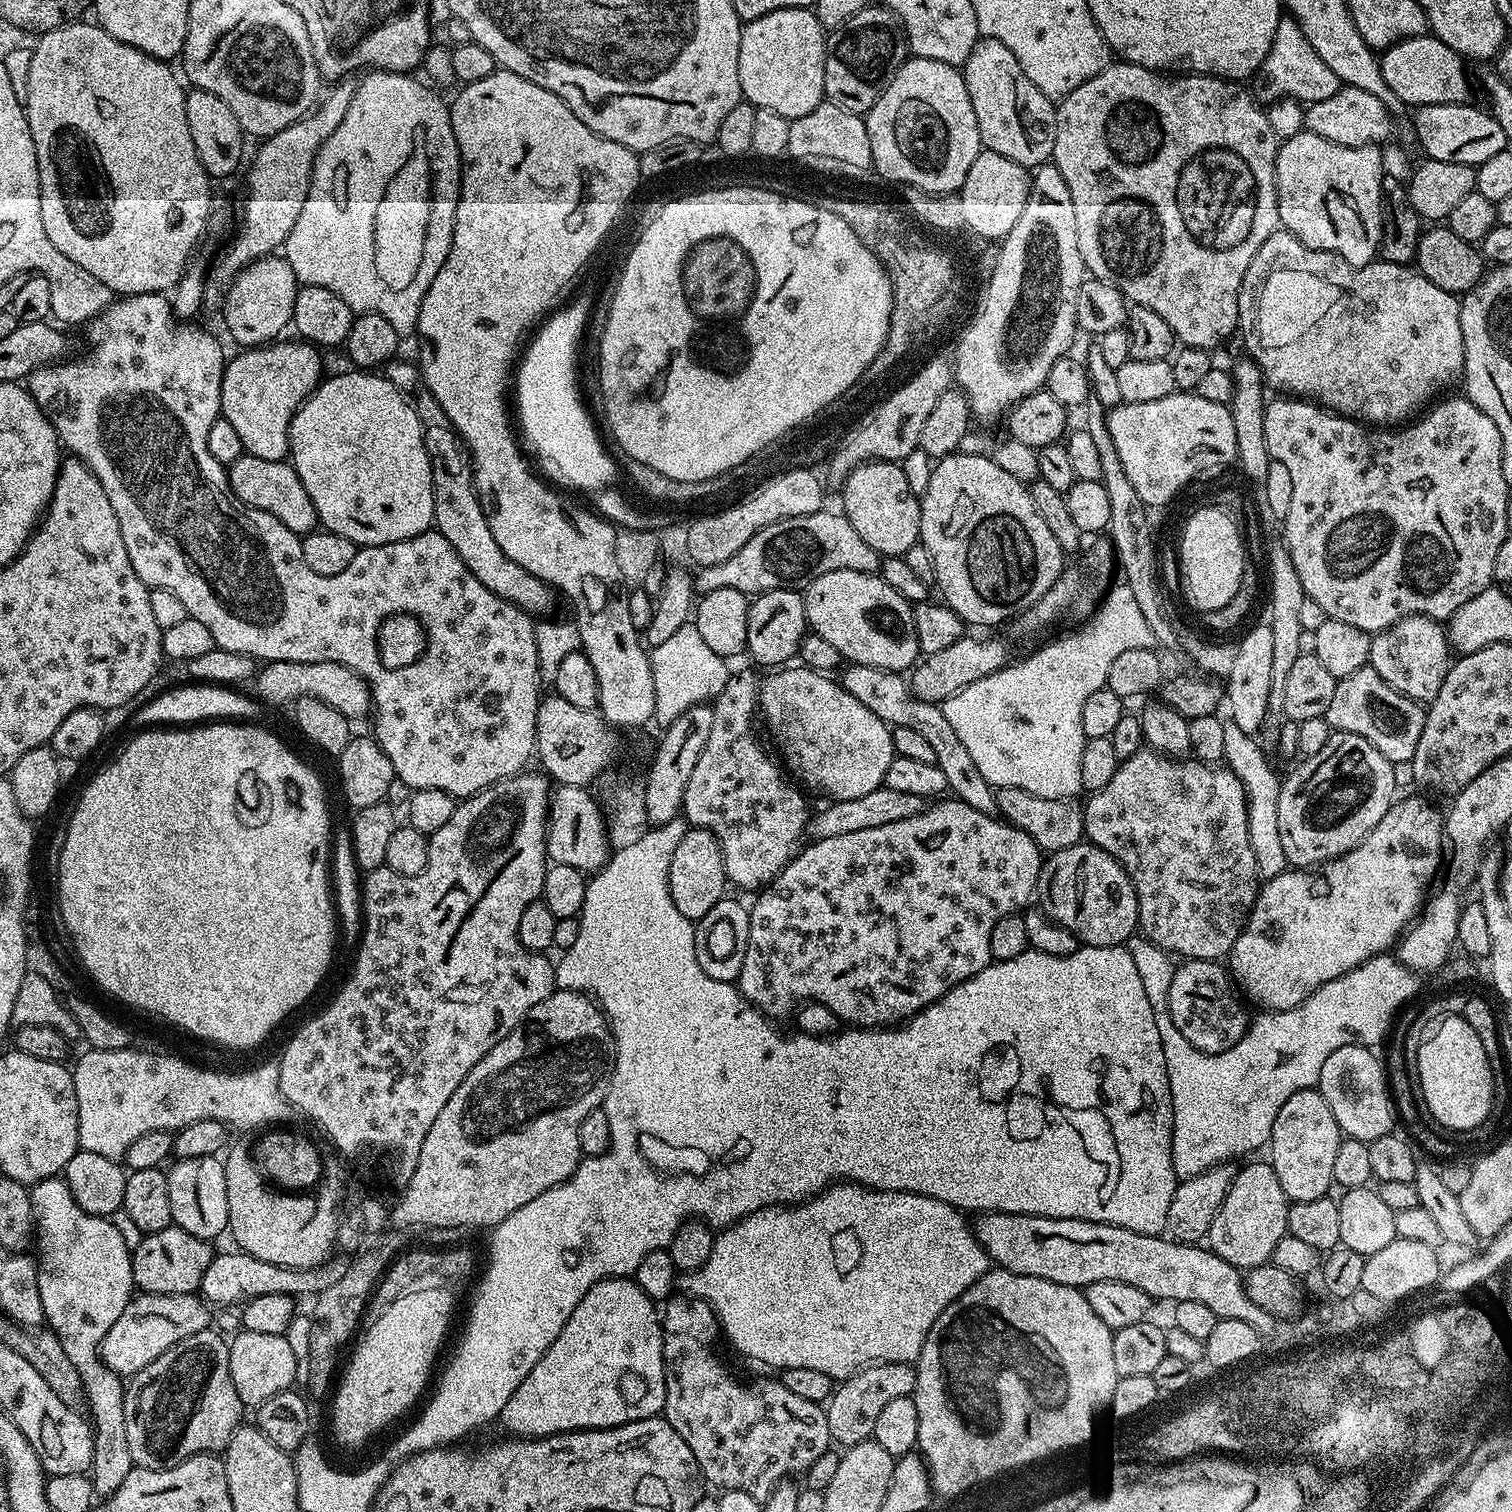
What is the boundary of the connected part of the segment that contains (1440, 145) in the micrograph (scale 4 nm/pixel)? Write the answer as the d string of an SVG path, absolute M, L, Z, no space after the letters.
M1422 104L1415 109L1414 140L1424 147L1423 155L1427 159L1479 166L1486 158L1509 147L1502 126L1498 126L1491 111L1475 108L1474 104Z

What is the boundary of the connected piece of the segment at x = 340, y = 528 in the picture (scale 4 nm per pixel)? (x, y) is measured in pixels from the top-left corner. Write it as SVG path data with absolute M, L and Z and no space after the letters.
M372 370L351 371L321 379L294 414L288 431L292 469L302 478L302 486L314 502L317 521L327 531L342 534L358 546L409 540L433 527L434 486L424 427L394 382Z

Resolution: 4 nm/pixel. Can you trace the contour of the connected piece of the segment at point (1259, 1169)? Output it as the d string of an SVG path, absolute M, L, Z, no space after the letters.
M1271 1163L1241 1167L1210 1226L1206 1237L1207 1247L1218 1254L1218 1258L1241 1270L1269 1263L1274 1254L1274 1246L1278 1246L1278 1238L1285 1236L1288 1231L1289 1203Z

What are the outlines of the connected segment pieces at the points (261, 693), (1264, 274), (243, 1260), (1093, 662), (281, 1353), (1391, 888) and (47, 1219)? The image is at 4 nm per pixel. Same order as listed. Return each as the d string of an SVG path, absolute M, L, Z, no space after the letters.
M273 660L265 663L257 671L254 677L256 684L255 695L259 697L265 705L284 704L295 702L301 696L313 696L322 698L338 714L342 714L350 722L356 720L369 719L373 711L372 689L367 680L363 680L354 670L342 666L338 662L286 662L285 660Z
M1278 230L1262 242L1262 250L1254 254L1238 294L1238 336L1244 339L1247 355L1260 367L1261 377L1269 389L1276 394L1291 394L1323 406L1333 414L1339 414L1357 422L1369 420L1372 426L1400 426L1423 413L1441 394L1447 393L1452 383L1459 381L1464 374L1464 339L1460 321L1460 300L1439 286L1428 281L1415 267L1407 264L1392 264L1389 260L1375 262L1355 268L1333 252L1319 252L1307 248L1296 236Z
M231 1250L213 1255L210 1266L202 1274L198 1292L209 1305L237 1304L258 1298L262 1294L286 1294L293 1298L300 1296L311 1297L326 1290L326 1286L334 1286L342 1274L346 1274L349 1261L329 1258L325 1264L318 1268L287 1268L286 1266L274 1266L274 1262L262 1262L262 1258L254 1258L250 1254L239 1250Z
M1123 582L1116 583L1113 583L1107 589L1099 608L1091 619L1083 625L1085 628L1081 632L1072 632L1069 636L1064 636L1061 640L1056 640L1053 644L1048 644L1045 648L1038 649L1033 656L1025 658L1024 664L1014 665L1015 663L1013 663L1011 666L999 668L997 672L990 674L986 678L978 678L978 682L970 682L970 686L966 686L966 690L962 690L944 701L942 707L946 718L950 721L950 726L954 726L954 734L958 734L958 738L962 741L962 746L966 746L966 751L969 752L970 758L974 758L974 766L978 766L982 778L986 778L993 789L998 789L1002 786L1018 786L1018 790L1026 790L1030 794L1038 794L1042 798L1076 798L1081 795L1082 750L1084 749L1084 741L1086 739L1082 730L1082 705L1085 704L1086 698L1090 698L1090 694L1094 694L1094 690L1107 685L1110 665L1114 662L1114 658L1118 658L1118 654L1124 653L1125 650L1142 650L1143 648L1157 647L1154 630L1150 630L1146 617L1143 616L1142 610L1138 606L1138 601L1134 598L1134 593L1130 591L1130 586Z
M237 1331L236 1337L231 1337L228 1353L230 1354L230 1378L234 1382L234 1390L238 1390L238 1398L246 1406L259 1406L262 1402L266 1402L266 1398L274 1398L274 1394L289 1391L296 1384L296 1359L294 1358L294 1350L290 1350L290 1342L287 1335L279 1336L278 1334L254 1334L253 1332Z
M1416 796L1410 797L1409 800L1400 798L1393 803L1392 808L1386 814L1386 818L1382 818L1382 822L1378 822L1378 826L1374 826L1374 830L1370 830L1370 834L1361 844L1354 846L1354 850L1350 850L1345 856L1339 856L1336 860L1329 860L1327 864L1323 865L1319 869L1320 876L1315 876L1317 873L1312 870L1285 870L1282 874L1265 879L1260 891L1256 894L1256 905L1248 913L1248 922L1240 931L1238 942L1234 942L1231 952L1226 957L1230 975L1238 985L1239 991L1245 997L1248 995L1254 1003L1261 1004L1259 1006L1261 1009L1274 1012L1290 1010L1302 1003L1310 994L1314 994L1314 990L1318 990L1326 982L1354 970L1359 964L1365 964L1370 958L1385 955L1403 937L1408 925L1420 915L1424 901L1441 871L1442 856L1440 860L1440 851L1445 851L1445 848L1446 837L1442 812L1436 808L1431 808L1426 801L1419 800Z
M52 1176L49 1180L43 1180L37 1184L33 1184L30 1188L30 1195L32 1198L32 1218L34 1221L34 1248L38 1253L36 1277L38 1278L38 1290L42 1294L44 1319L47 1327L62 1342L62 1350L66 1350L66 1355L70 1357L70 1362L74 1362L74 1370L78 1370L78 1374L84 1383L86 1408L87 1411L92 1411L92 1416L90 1415L90 1423L93 1428L94 1452L90 1475L92 1477L92 1485L96 1488L97 1497L107 1498L112 1496L118 1490L118 1486L122 1486L126 1474L130 1474L130 1470L134 1467L132 1463L132 1455L130 1454L130 1442L128 1441L128 1415L124 1412L124 1401L126 1399L126 1392L124 1393L125 1381L117 1376L115 1372L111 1372L109 1368L105 1366L104 1361L100 1359L100 1343L106 1338L110 1326L114 1326L114 1322L118 1322L122 1310L126 1310L128 1303L134 1299L132 1252L126 1246L126 1242L122 1242L122 1234L118 1234L118 1226L114 1226L109 1217L86 1214L86 1210L82 1210L82 1206L78 1206L78 1202L70 1190L67 1179L61 1178L60 1176Z

